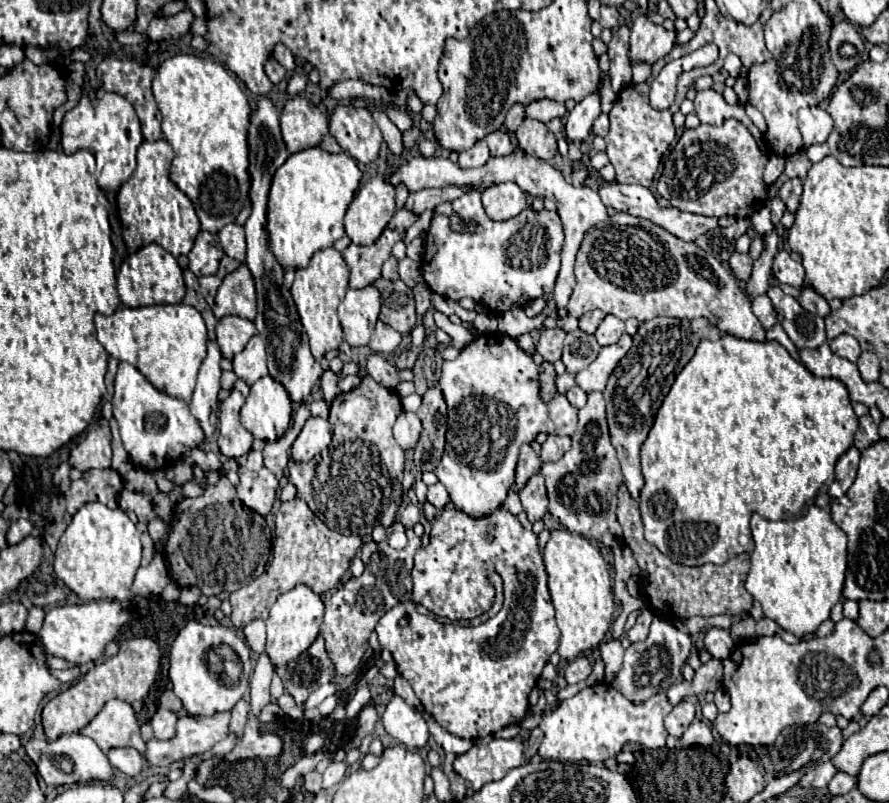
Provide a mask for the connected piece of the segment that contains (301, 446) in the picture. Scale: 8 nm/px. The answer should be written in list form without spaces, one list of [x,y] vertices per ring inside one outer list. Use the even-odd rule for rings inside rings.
[[[310,418],[290,448],[296,462],[308,462],[320,454],[332,440],[332,424],[328,418]]]

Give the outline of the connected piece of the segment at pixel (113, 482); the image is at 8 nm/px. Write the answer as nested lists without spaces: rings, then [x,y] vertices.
[[[86,470],[82,478],[72,482],[66,492],[68,514],[76,514],[76,510],[86,502],[102,502],[108,508],[118,508],[116,500],[122,488],[124,480],[116,470]]]

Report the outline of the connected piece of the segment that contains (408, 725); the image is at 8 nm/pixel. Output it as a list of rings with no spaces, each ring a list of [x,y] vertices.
[[[392,694],[388,706],[382,714],[382,724],[392,738],[402,742],[410,750],[426,746],[426,742],[430,738],[430,732],[428,732],[428,726],[426,726],[426,720],[422,718],[422,714],[416,712],[412,706],[408,706],[396,694]]]

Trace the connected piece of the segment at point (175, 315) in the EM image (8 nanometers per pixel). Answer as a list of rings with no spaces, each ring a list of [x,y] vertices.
[[[186,304],[120,308],[112,316],[96,314],[96,336],[106,352],[122,362],[136,366],[160,392],[190,402],[196,376],[206,358],[206,324],[200,312]]]

